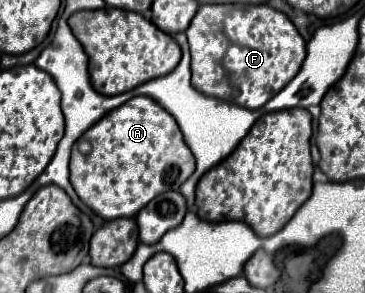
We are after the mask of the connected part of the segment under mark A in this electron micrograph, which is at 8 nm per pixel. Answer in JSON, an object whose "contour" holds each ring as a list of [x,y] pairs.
{"contour":[[[133,97],[121,107],[109,111],[103,119],[99,119],[93,127],[89,127],[83,135],[91,143],[91,151],[87,155],[81,155],[77,145],[71,153],[71,185],[79,199],[99,217],[103,219],[117,219],[117,217],[135,217],[143,205],[147,205],[153,197],[159,193],[165,193],[167,189],[179,191],[179,187],[189,179],[189,175],[195,171],[195,157],[191,149],[187,147],[183,133],[173,119],[171,113],[167,113],[157,101],[151,97]]]}

